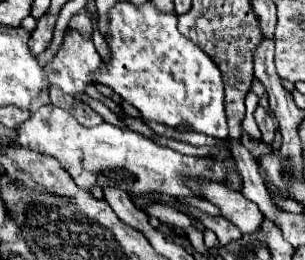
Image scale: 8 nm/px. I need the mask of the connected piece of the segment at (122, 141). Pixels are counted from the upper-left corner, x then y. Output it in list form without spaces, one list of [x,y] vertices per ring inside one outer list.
[[[44,105],[18,129],[18,141],[22,147],[30,147],[40,153],[48,153],[60,161],[60,165],[70,173],[70,177],[84,189],[92,185],[98,187],[118,187],[128,193],[164,193],[170,197],[192,197],[190,179],[218,181],[226,183],[230,173],[238,173],[236,161],[232,157],[216,161],[212,157],[188,157],[180,155],[168,147],[162,147],[134,131],[124,131],[120,127],[102,123],[92,129],[82,127],[68,111],[54,105]]]

